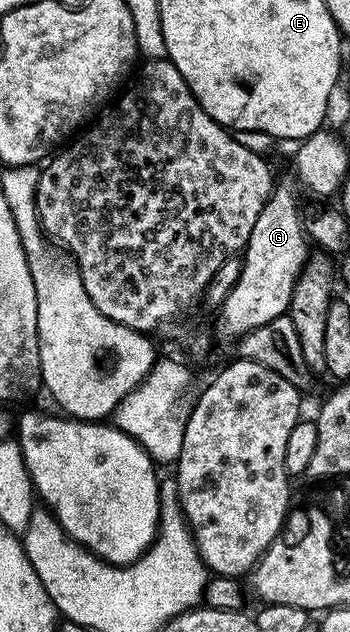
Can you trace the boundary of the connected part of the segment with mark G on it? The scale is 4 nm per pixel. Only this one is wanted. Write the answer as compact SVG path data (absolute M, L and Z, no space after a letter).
M273 187L272 197L266 202L262 214L258 214L258 222L254 222L254 230L242 249L242 274L238 274L234 290L230 290L218 309L221 330L228 336L239 338L285 315L294 294L296 279L309 254L310 244L306 239L302 212L300 216L300 208L296 205L295 190Z

